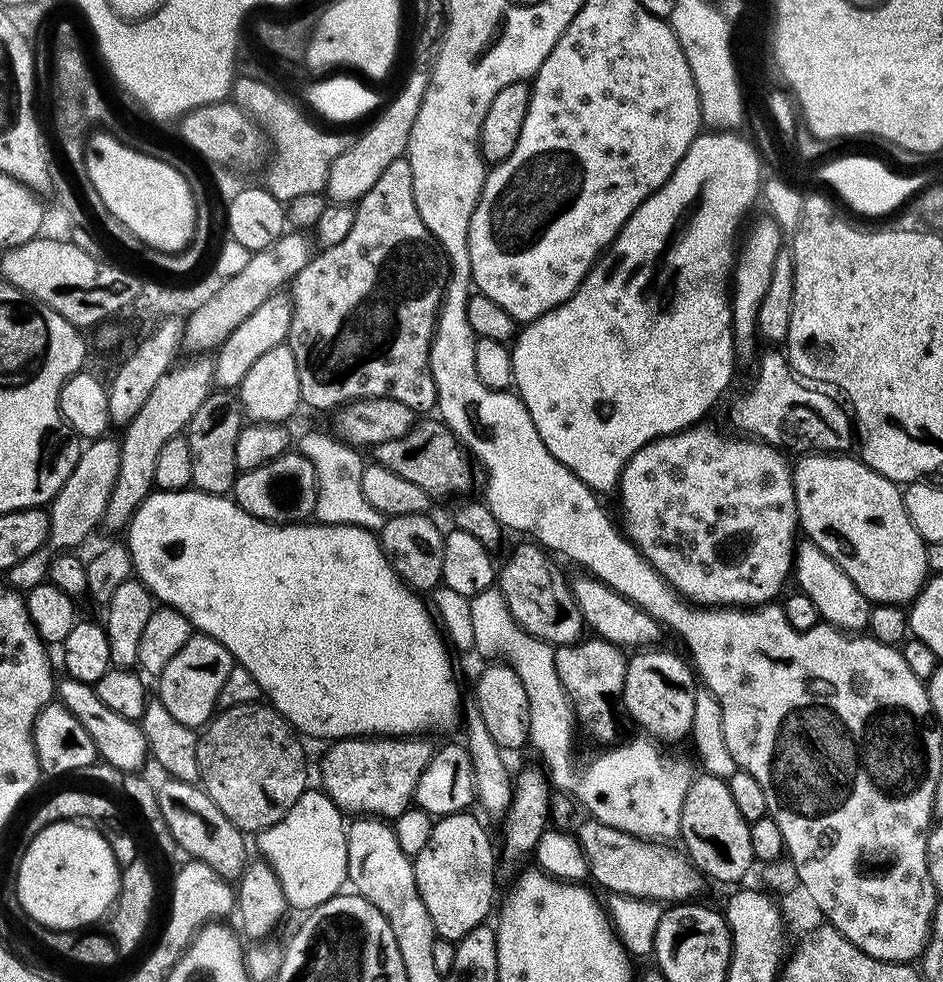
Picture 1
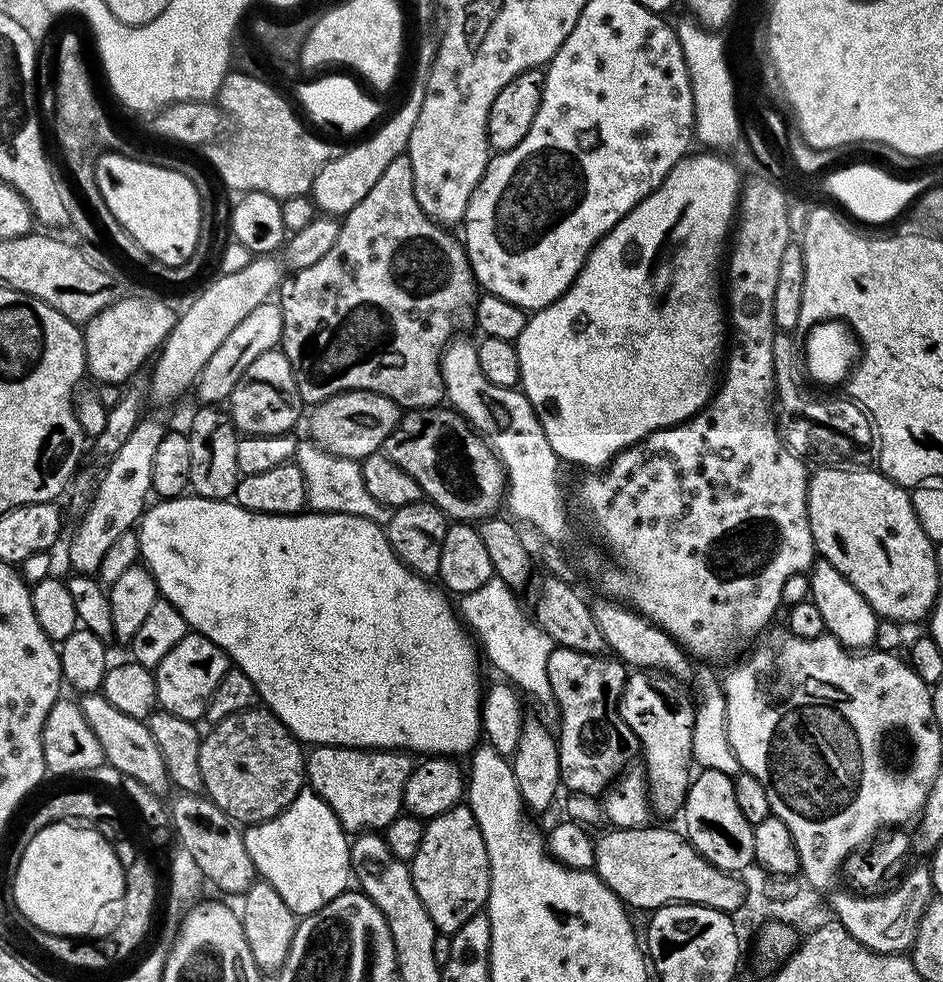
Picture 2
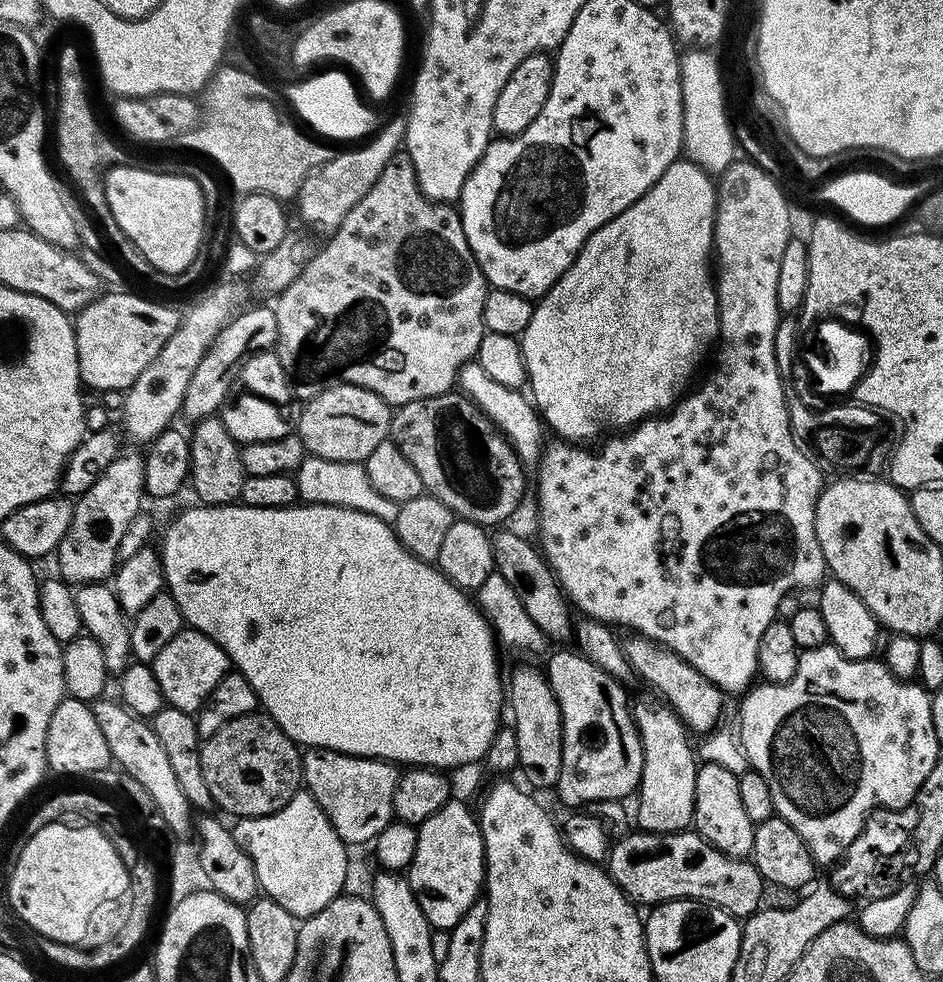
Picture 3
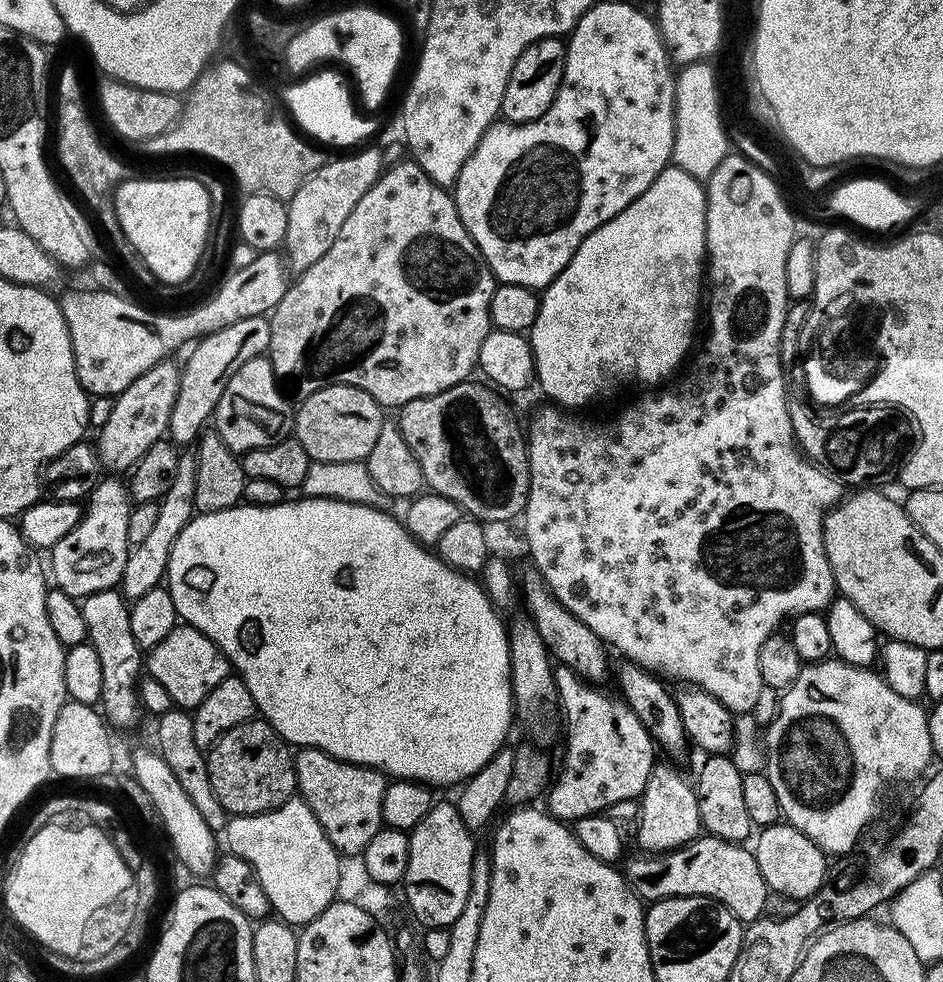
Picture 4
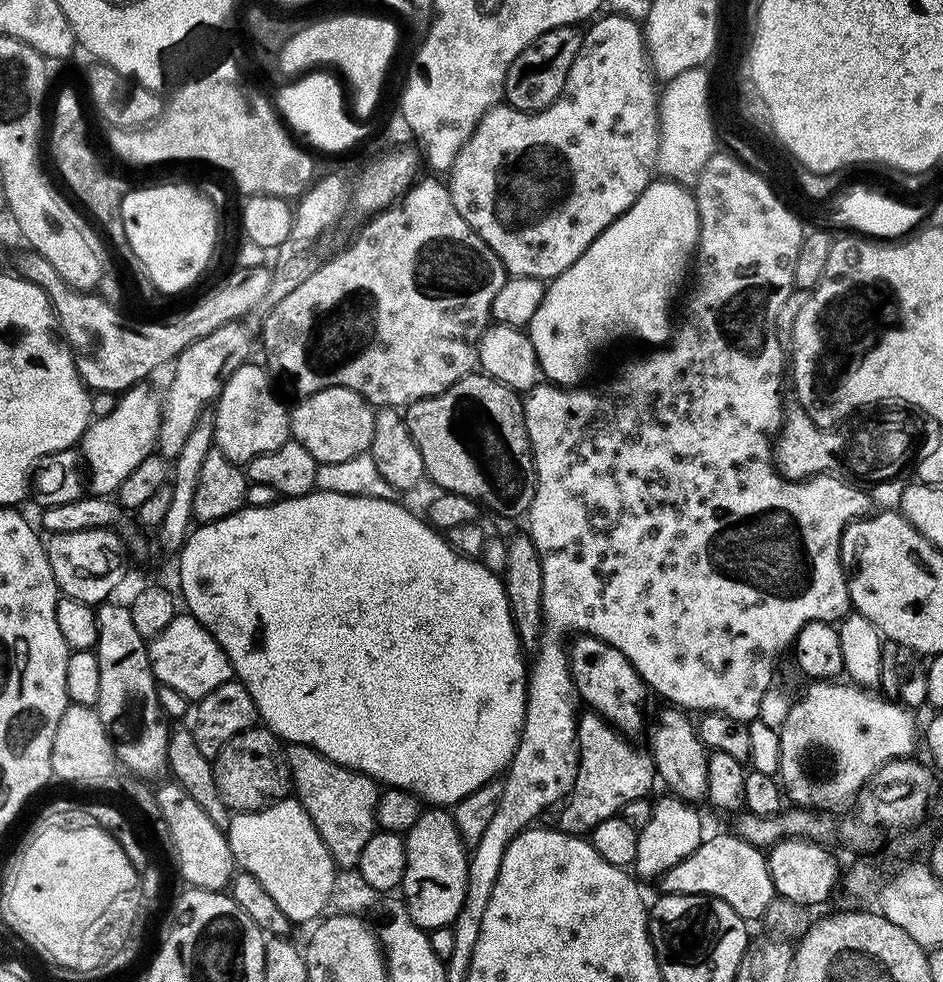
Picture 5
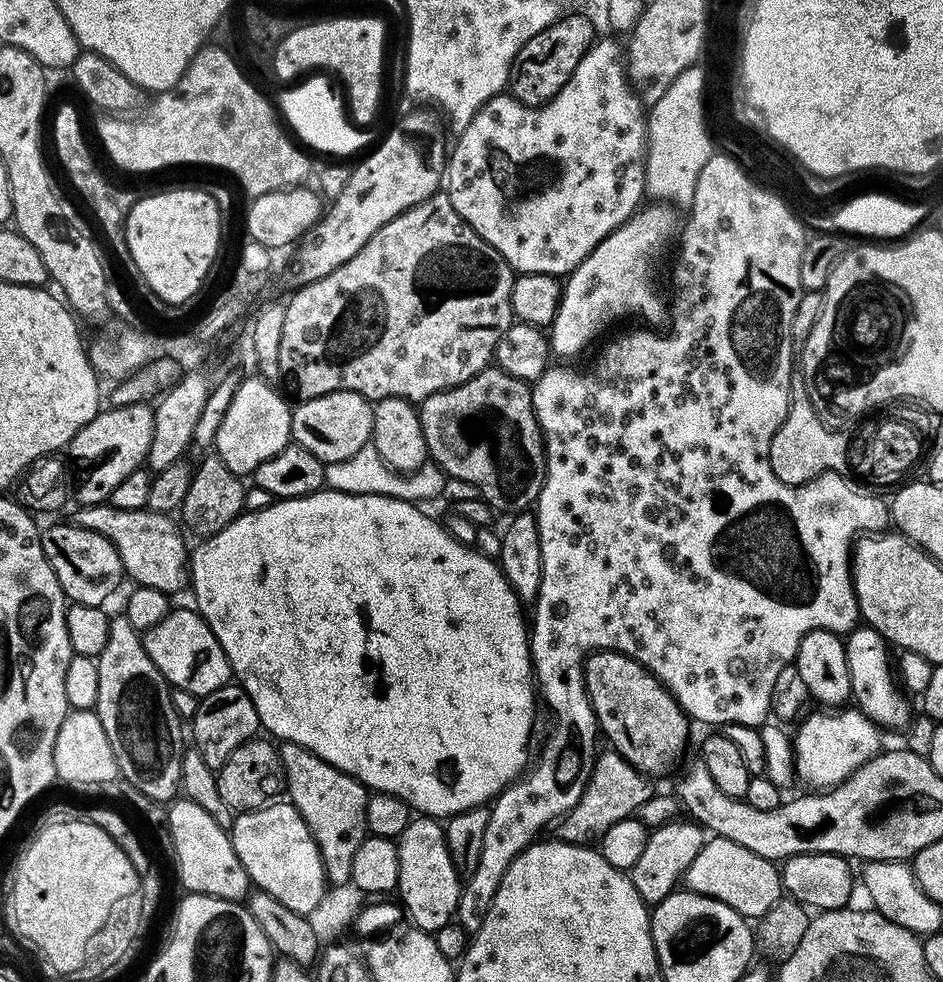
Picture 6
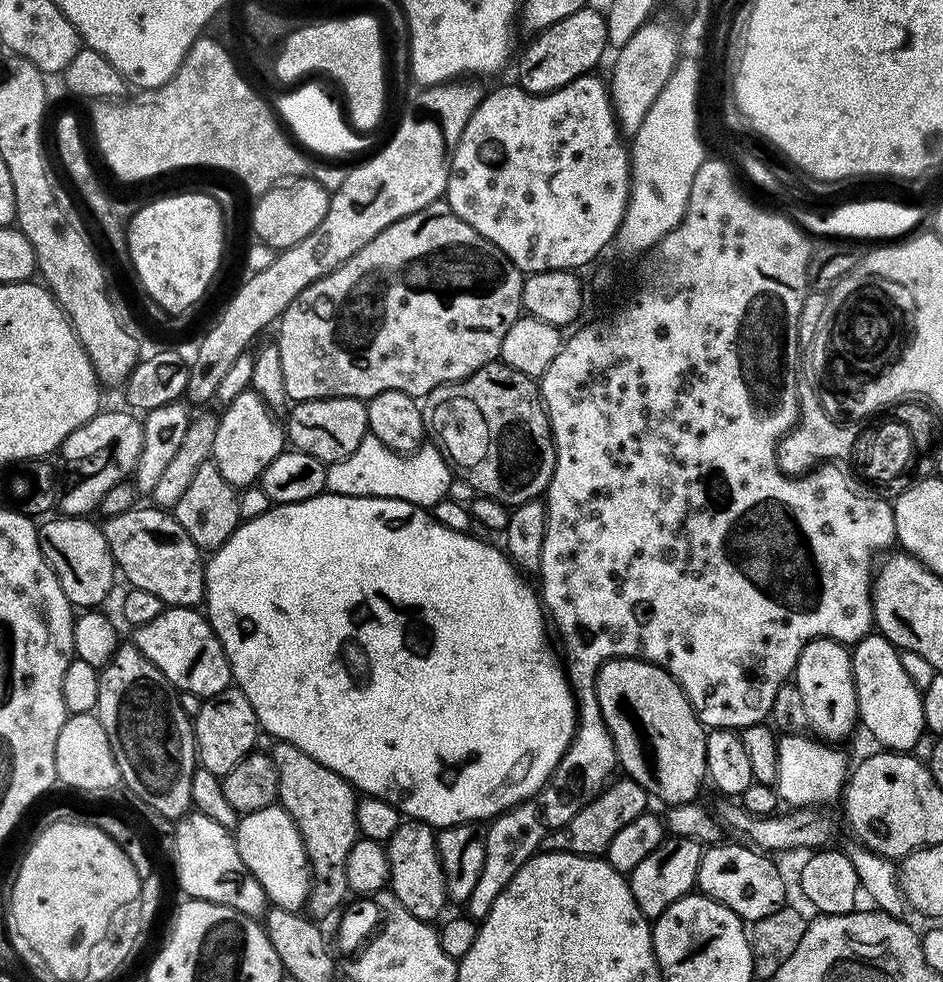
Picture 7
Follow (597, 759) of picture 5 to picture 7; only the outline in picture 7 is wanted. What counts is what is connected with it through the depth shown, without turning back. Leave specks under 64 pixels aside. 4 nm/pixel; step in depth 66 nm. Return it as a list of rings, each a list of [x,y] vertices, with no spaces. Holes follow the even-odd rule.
[[[619,778],[612,785],[605,787],[595,798],[589,799],[570,822],[561,828],[553,828],[542,845],[546,852],[569,852],[579,856],[603,857],[608,851],[610,842],[614,842],[614,834],[622,830],[622,826],[630,826],[634,818],[645,815],[649,811],[650,797],[648,791],[638,782],[627,778]]]

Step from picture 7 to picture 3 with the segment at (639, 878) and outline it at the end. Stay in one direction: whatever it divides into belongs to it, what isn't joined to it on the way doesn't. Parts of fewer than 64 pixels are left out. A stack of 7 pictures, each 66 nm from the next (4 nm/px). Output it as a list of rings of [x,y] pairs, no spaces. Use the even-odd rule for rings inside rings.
[[[644,700],[641,704],[631,705],[632,721],[636,723],[636,729],[640,731],[642,742],[642,778],[638,789],[640,801],[634,804],[634,820],[645,832],[683,832],[692,824],[694,814],[694,790],[696,789],[696,770],[698,767],[698,756],[688,745],[690,733],[684,723],[677,716],[674,709],[668,707],[667,703],[655,704],[652,700]]]

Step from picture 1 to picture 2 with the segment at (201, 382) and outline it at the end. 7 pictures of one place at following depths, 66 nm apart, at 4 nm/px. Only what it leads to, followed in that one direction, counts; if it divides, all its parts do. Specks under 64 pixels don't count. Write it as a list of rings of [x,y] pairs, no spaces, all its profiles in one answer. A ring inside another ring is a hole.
[[[141,419],[122,448],[107,461],[108,469],[105,470],[104,477],[96,488],[92,506],[81,520],[80,526],[72,536],[72,545],[68,548],[68,560],[77,573],[99,573],[100,564],[106,558],[107,551],[115,544],[121,543],[120,535],[131,524],[133,527],[139,521],[149,503],[148,496],[153,495],[154,450],[158,450],[158,442],[162,442],[165,431],[165,425],[160,425],[158,421]]]

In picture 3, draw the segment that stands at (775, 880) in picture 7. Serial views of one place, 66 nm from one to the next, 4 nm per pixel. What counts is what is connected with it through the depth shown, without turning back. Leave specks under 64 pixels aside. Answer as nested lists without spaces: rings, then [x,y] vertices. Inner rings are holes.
[[[633,830],[611,845],[606,871],[629,900],[641,905],[655,906],[667,900],[703,900],[715,908],[725,908],[737,918],[747,918],[761,907],[766,883],[755,864],[727,856],[705,842],[695,830],[666,833]]]

